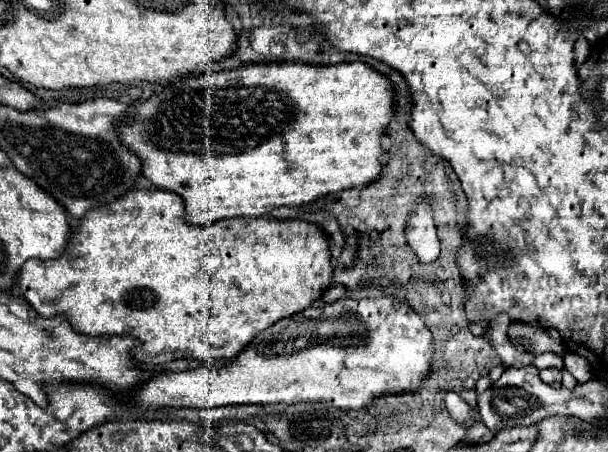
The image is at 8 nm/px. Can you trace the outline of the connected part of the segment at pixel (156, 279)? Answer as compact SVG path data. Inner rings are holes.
M137 189L131 193L125 193L119 201L113 201L111 205L105 205L103 209L93 209L87 213L87 217L81 221L81 225L73 231L73 237L63 253L61 259L57 261L27 261L19 273L17 285L21 287L25 299L29 305L41 315L41 317L55 317L57 313L63 315L73 329L79 333L87 333L93 337L99 335L129 335L143 345L135 349L135 355L139 357L141 363L145 365L165 365L173 359L233 359L237 353L241 353L263 329L275 325L277 321L291 317L299 313L301 309L307 309L315 301L319 301L325 291L331 285L333 277L333 267L331 267L331 245L327 233L309 221L301 219L287 219L287 221L277 221L277 219L264 219L237 217L215 221L209 225L193 225L185 219L185 207L183 199L173 193L173 191L163 191L163 189Z

